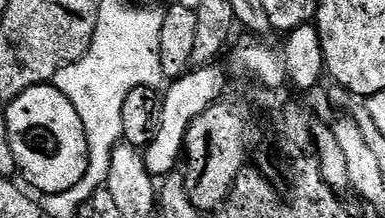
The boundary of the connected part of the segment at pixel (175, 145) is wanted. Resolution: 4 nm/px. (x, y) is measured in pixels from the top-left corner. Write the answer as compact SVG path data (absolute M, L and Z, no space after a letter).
M214 64L205 67L196 67L178 79L174 79L169 90L164 91L161 104L159 133L155 140L144 149L147 170L154 178L165 178L174 173L180 165L183 153L186 132L190 124L198 116L202 115L214 103L224 97L227 86L227 76Z

